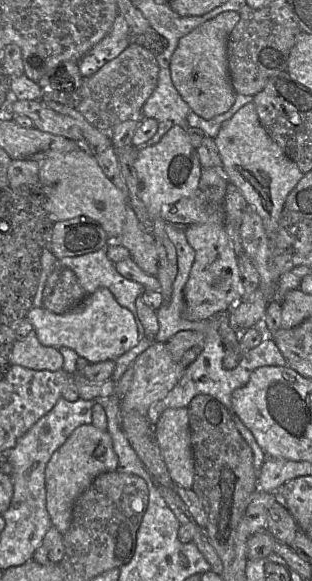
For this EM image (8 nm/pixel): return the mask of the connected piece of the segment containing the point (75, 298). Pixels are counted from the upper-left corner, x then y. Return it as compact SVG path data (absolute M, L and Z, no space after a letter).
M62 268L52 293L43 299L43 308L55 314L66 314L78 307L87 295L75 273Z

